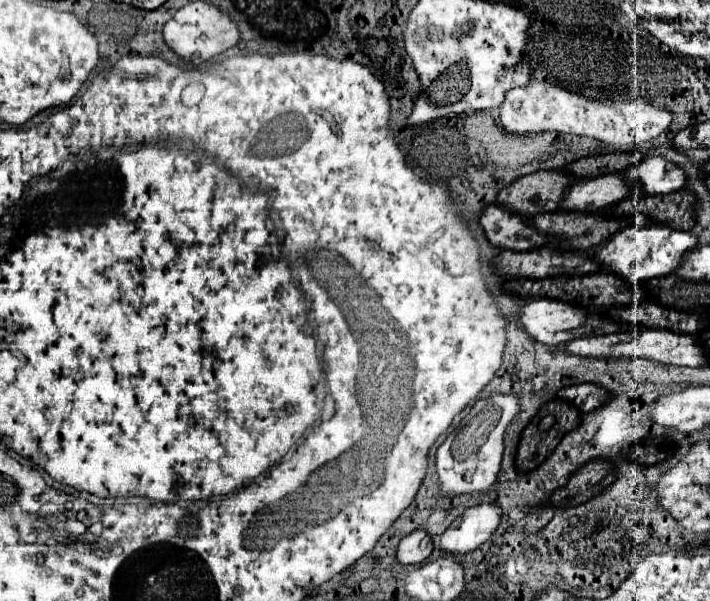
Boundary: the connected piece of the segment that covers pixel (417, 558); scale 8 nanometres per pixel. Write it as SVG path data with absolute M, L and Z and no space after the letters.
M423 529L413 531L411 535L403 537L397 547L397 561L403 565L417 565L423 563L433 551L433 543Z

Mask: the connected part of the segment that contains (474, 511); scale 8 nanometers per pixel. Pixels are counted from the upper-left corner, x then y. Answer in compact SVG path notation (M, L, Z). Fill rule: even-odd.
M481 503L477 507L469 507L443 533L439 549L451 555L471 553L491 537L491 533L499 525L499 519L501 519L501 509L497 505Z

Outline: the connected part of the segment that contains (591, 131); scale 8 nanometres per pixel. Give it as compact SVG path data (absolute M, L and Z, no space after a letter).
M529 83L525 87L515 87L505 93L505 101L499 107L499 123L503 131L511 135L557 131L589 135L617 147L633 147L663 133L671 123L671 115L665 109L655 107L643 99L601 103L569 93L551 83Z

